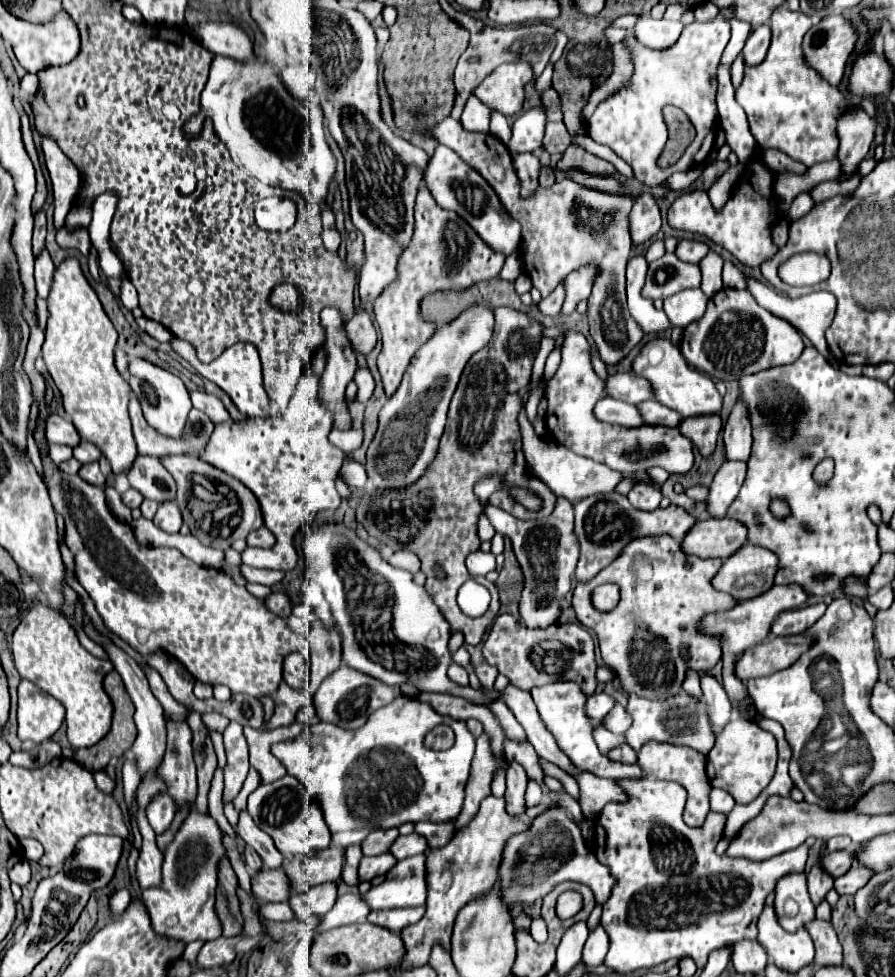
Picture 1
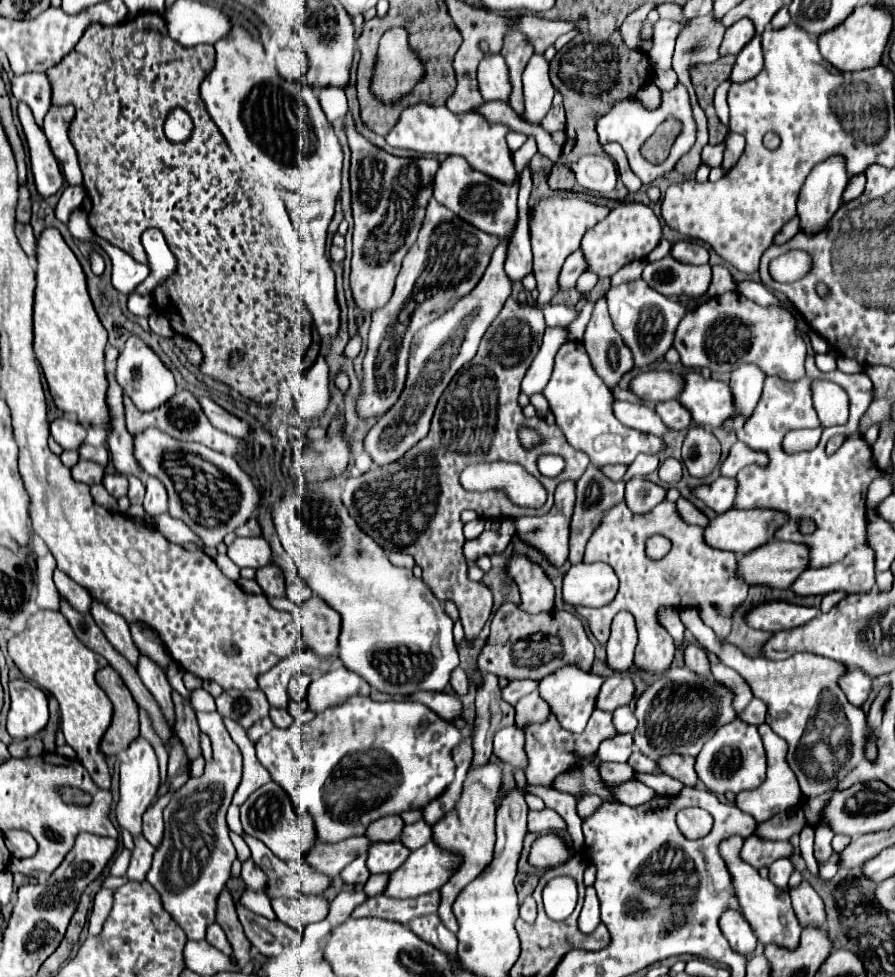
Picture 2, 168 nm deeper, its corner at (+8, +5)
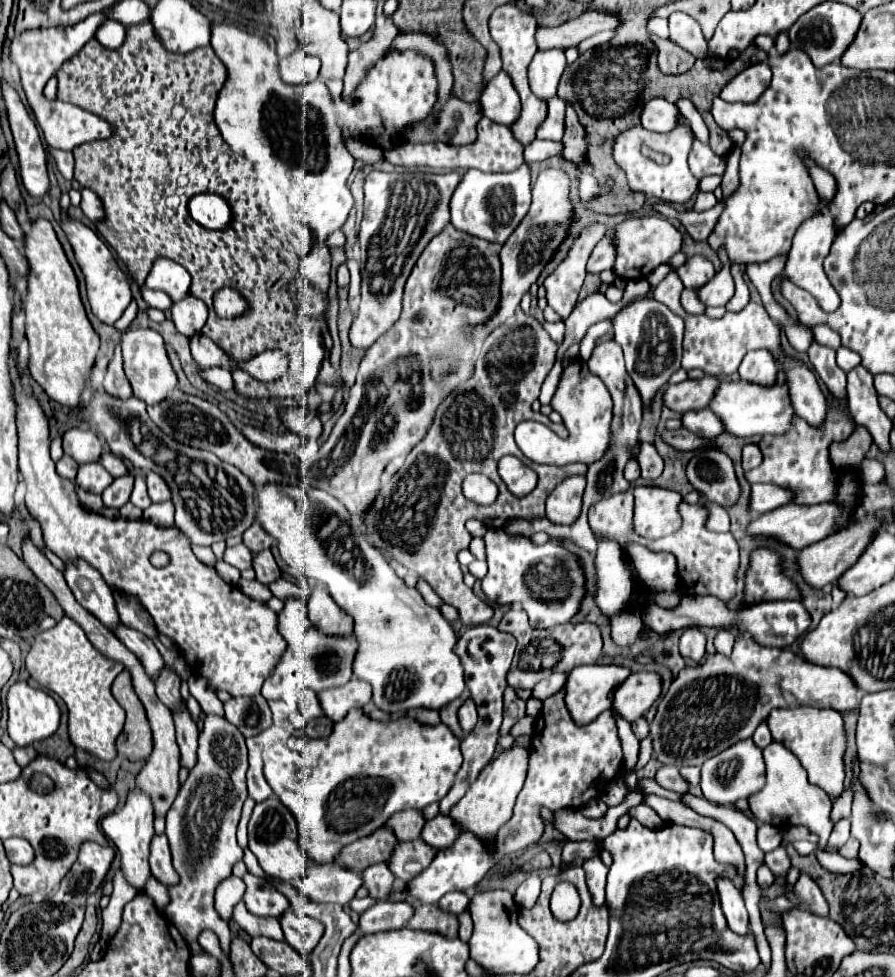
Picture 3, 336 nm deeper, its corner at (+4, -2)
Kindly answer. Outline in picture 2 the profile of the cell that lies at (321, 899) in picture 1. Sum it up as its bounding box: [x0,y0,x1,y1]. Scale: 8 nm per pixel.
[272,894,328,932]

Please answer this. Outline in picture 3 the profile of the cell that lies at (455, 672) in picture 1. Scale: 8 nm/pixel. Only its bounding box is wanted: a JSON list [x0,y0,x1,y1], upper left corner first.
[458,699,476,735]

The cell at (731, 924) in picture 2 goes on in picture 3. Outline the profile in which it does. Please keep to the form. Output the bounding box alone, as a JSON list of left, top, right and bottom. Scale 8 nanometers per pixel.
[718,877,748,935]

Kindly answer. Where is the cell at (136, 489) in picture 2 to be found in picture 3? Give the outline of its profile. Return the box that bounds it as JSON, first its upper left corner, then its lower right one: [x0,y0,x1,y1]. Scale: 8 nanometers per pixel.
[130,475,152,509]

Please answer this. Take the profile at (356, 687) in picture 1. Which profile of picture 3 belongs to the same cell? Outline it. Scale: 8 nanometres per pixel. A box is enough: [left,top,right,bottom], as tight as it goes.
[318,679,372,721]

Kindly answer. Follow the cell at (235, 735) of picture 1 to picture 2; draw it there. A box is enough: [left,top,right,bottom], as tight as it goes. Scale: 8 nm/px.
[146,712,242,924]

